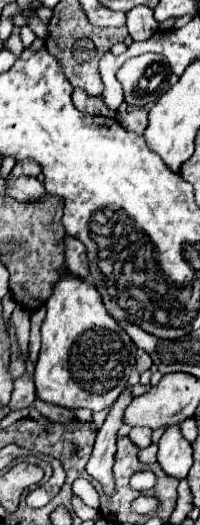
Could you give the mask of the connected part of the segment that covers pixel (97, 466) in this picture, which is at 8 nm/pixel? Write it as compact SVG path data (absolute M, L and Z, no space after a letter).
M124 390L122 396L114 402L106 422L98 430L94 450L92 450L90 460L86 464L88 476L98 480L104 486L104 490L114 490L112 466L114 466L114 454L116 454L116 432L122 426L122 414L124 414L130 400L132 400L130 392Z

